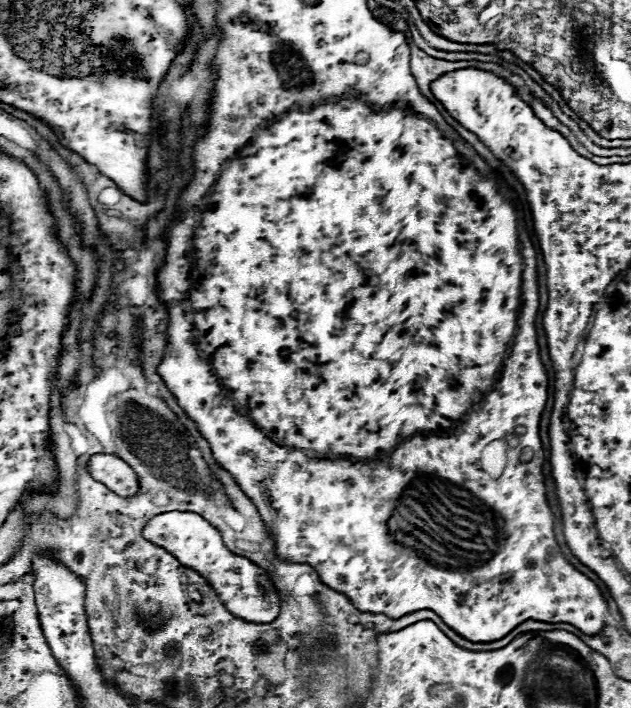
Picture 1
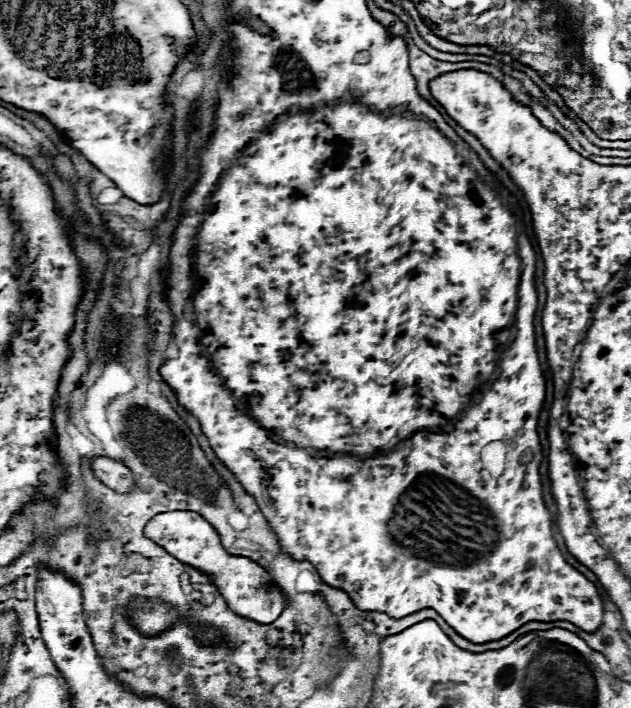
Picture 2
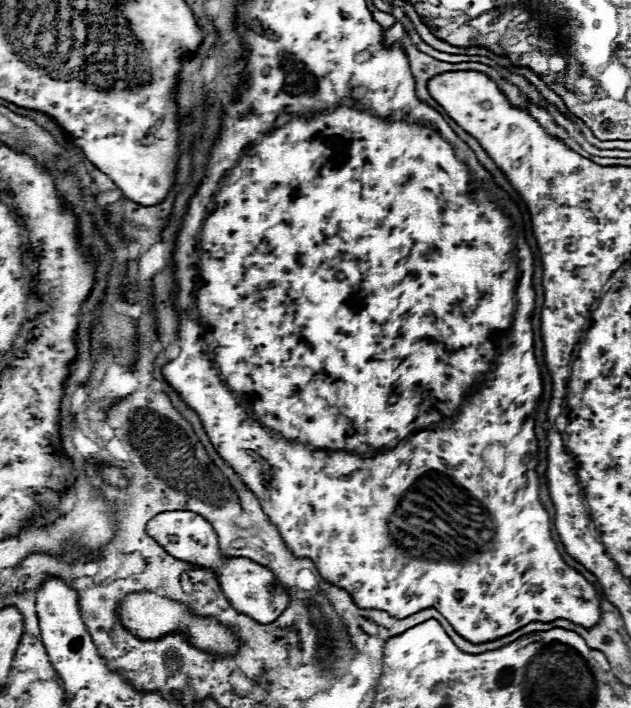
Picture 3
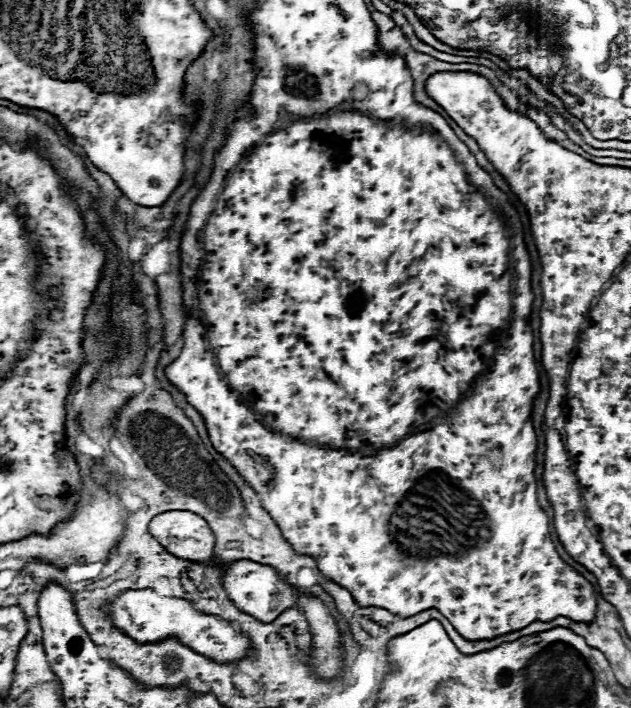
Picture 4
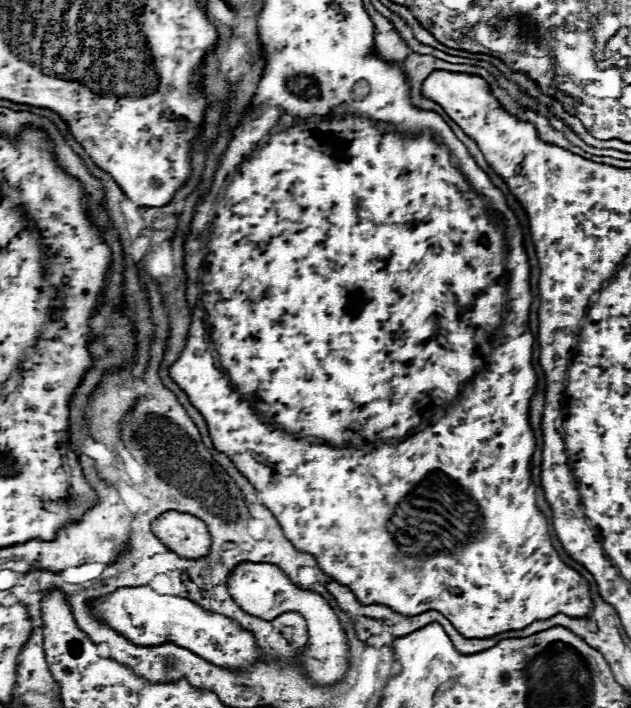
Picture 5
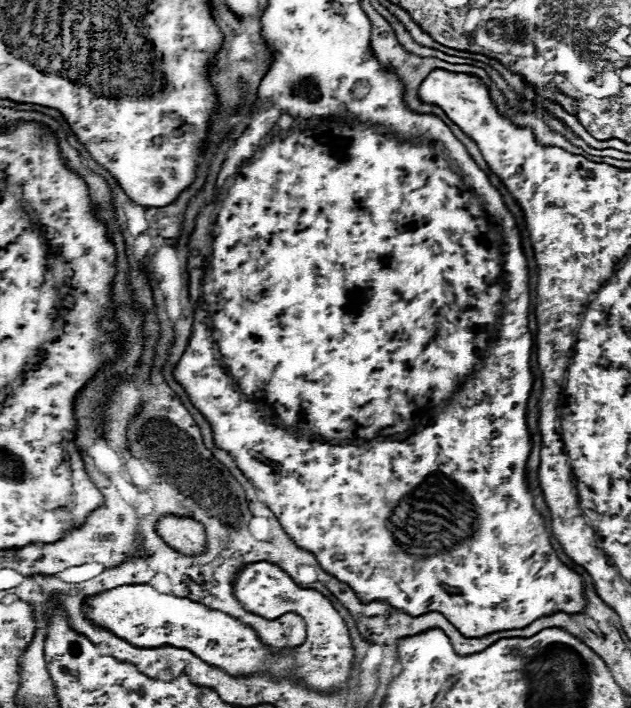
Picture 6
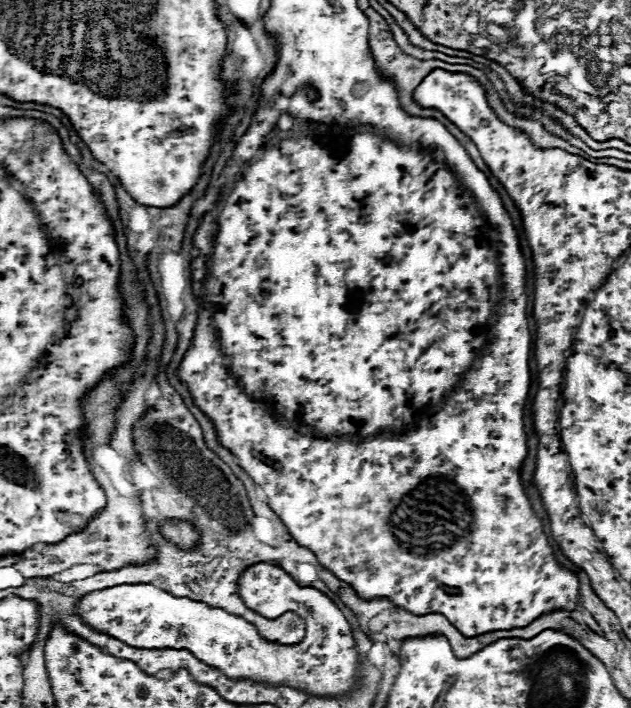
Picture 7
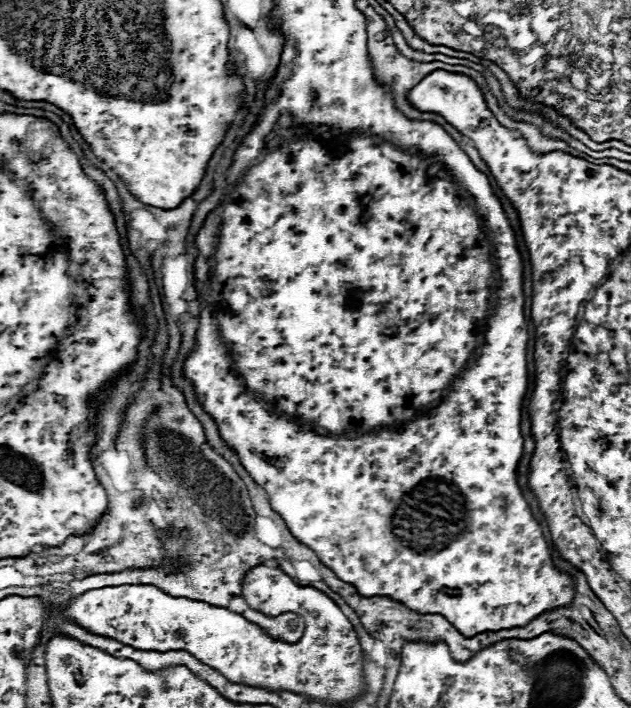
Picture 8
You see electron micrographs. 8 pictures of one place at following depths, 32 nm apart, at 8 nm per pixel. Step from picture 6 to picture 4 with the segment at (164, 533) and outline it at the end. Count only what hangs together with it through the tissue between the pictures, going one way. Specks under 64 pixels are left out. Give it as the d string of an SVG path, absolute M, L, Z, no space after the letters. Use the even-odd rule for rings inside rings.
M162 512L150 522L148 532L174 556L190 562L210 564L214 560L214 532L194 512Z

